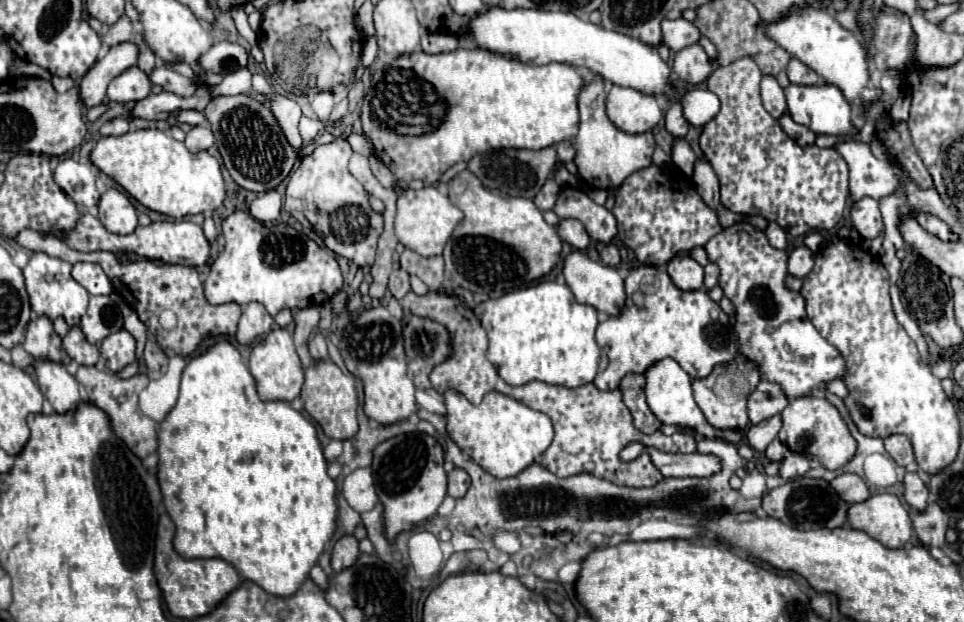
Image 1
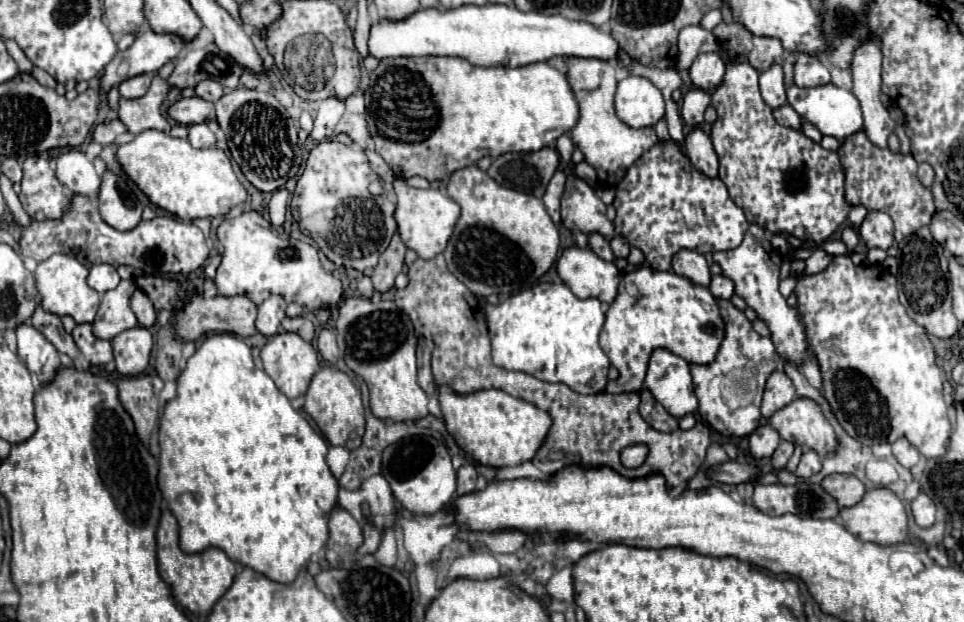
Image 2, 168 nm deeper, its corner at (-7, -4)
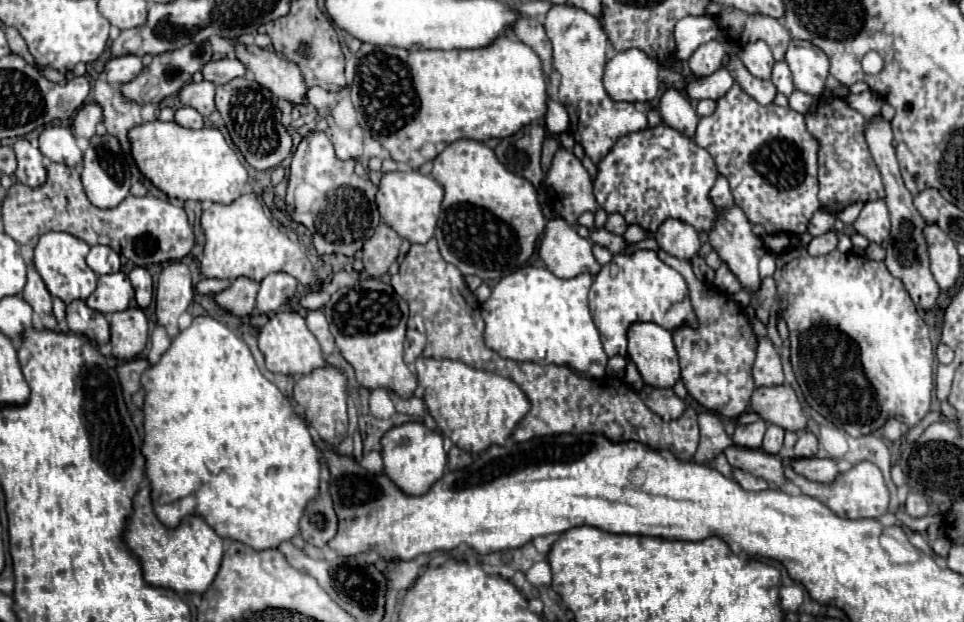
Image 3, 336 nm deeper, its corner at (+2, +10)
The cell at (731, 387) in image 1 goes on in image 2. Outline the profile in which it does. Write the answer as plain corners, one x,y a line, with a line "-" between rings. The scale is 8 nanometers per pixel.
719,300
719,310
723,316
723,322
727,326
727,334
725,340
717,352
715,364
707,364
707,366
695,366
691,364
691,374
693,374
693,382
695,382
695,394
699,398
699,414
701,418
705,416
707,424
721,432
723,436
735,436
735,438
745,438
749,436
761,420
761,398
763,398
763,388
767,378
777,370
777,362
779,362
779,354
775,352
775,346
769,338
759,336
753,328
751,322
745,318
745,314
741,310
737,310
729,300

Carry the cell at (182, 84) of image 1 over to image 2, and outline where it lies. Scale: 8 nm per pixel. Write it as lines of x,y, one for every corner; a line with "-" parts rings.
203,80
195,86
195,94
199,98
205,98
205,100
211,100
211,102
217,102
221,96
223,96
223,86
215,80

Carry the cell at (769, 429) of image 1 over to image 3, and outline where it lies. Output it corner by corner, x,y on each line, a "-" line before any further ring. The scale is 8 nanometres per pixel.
758,420
758,422
754,422
754,424
738,426
738,428
734,430
732,440
734,440
736,446
740,446
740,448
758,450
760,444
762,444
764,432
766,432
766,422
764,422
764,420

